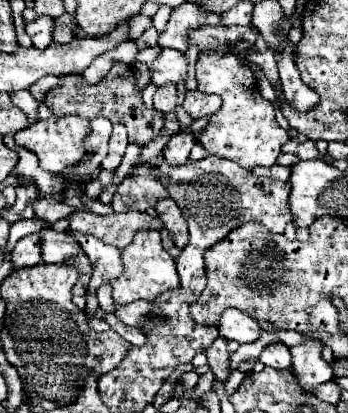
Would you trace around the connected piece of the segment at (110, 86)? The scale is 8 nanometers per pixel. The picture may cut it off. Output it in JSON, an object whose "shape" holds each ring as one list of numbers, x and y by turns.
{"shape":[[116,62,112,70,106,74,106,78,102,78,98,84,84,82,82,74,64,74,60,76,60,86,52,88,46,94,44,102,54,116,76,114,86,120,104,116,110,122,122,122,128,128,128,142,138,146,150,142,150,138,158,136,160,130,164,128,164,112,146,108,146,104,142,102,142,90,136,90,134,68,124,62]]}

